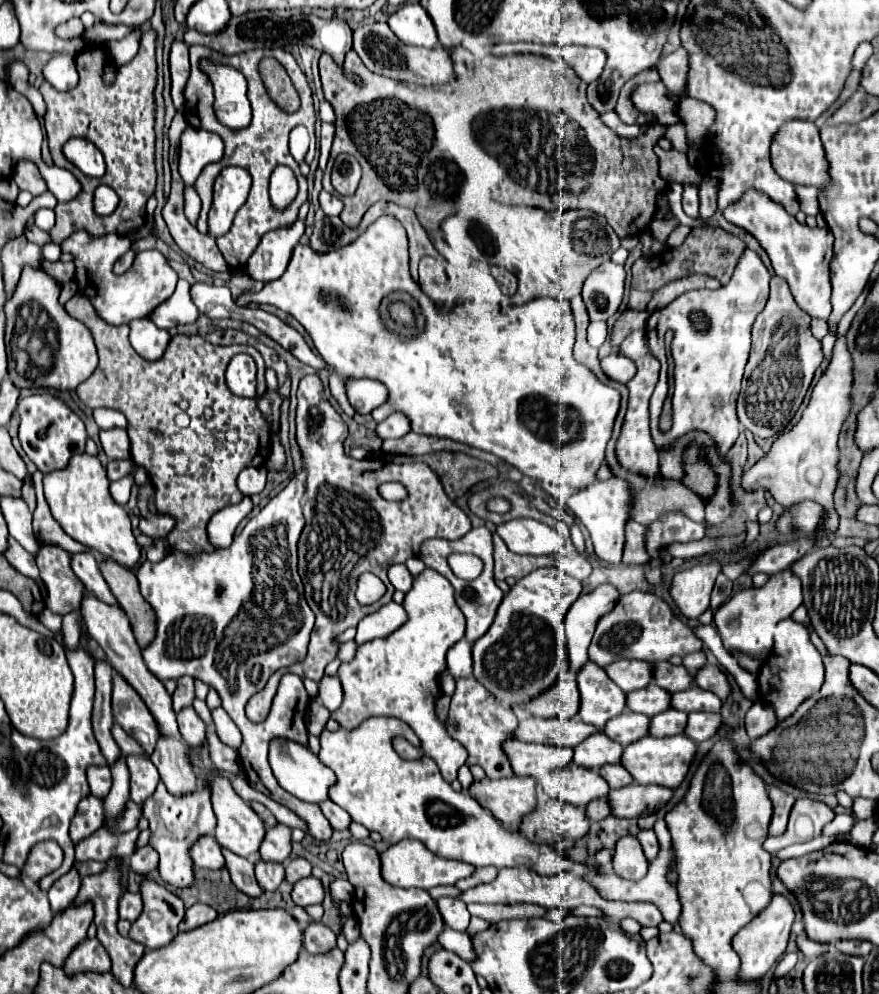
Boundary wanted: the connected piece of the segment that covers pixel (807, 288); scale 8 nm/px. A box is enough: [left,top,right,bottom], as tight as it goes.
[724,190,834,318]

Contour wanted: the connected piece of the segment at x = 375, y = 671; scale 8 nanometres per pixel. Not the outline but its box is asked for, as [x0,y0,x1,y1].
[332,568,468,782]

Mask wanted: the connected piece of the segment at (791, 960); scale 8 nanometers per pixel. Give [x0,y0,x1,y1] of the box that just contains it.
[775,952,798,977]

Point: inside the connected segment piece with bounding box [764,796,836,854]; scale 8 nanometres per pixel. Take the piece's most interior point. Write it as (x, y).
(809, 816)

